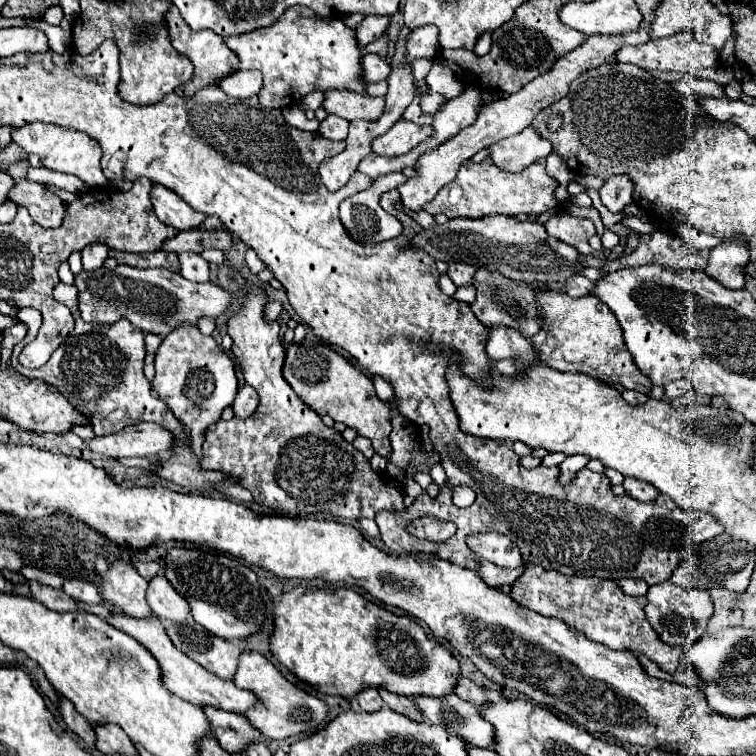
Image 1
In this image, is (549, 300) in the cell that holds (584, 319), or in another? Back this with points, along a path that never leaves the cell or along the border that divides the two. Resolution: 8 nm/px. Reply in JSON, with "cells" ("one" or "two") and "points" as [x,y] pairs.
{"cells":"one","points":[[570,307]]}

